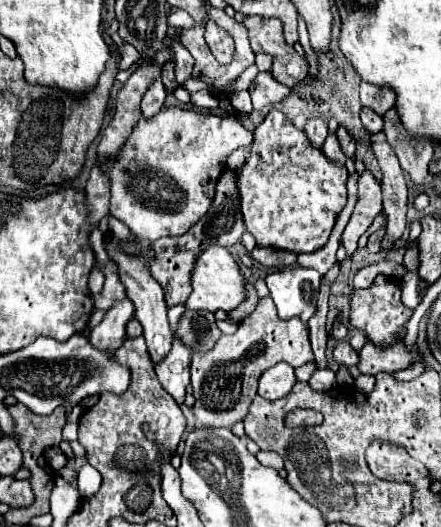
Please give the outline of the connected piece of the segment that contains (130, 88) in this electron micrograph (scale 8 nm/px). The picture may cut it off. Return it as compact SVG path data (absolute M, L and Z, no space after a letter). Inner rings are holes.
M156 65L140 67L130 75L126 85L122 85L122 89L116 95L114 117L112 117L110 125L106 127L102 141L98 145L98 159L116 153L122 147L122 143L130 135L134 123L142 117L140 99L142 99L144 91L146 91L148 83L160 75L160 71L162 71L162 67L156 67Z

